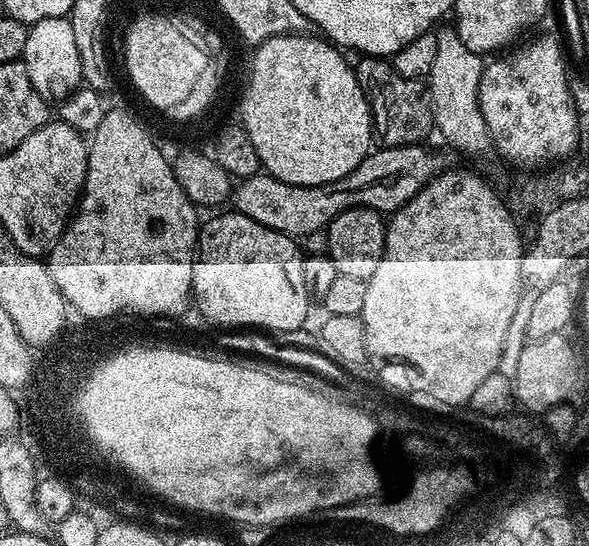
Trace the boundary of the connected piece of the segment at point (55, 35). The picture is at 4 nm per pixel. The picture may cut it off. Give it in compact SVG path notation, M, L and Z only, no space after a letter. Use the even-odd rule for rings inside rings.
M47 17L33 23L26 38L26 45L20 57L26 74L38 95L46 102L67 101L81 87L84 73L81 68L81 53L75 43L74 28L67 17Z

